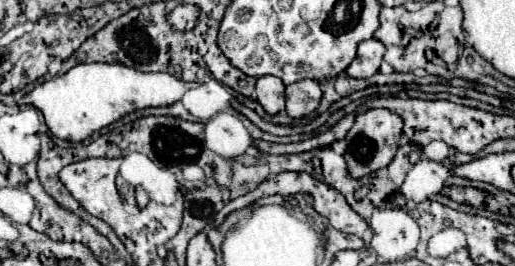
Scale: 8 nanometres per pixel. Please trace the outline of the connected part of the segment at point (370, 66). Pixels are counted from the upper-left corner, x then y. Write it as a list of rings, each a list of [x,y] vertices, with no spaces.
[[[377,38],[363,40],[359,44],[355,60],[347,68],[347,74],[351,78],[369,78],[369,76],[373,76],[383,62],[383,54],[385,54],[385,46]]]

